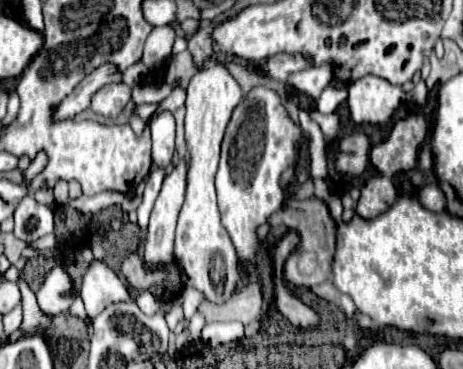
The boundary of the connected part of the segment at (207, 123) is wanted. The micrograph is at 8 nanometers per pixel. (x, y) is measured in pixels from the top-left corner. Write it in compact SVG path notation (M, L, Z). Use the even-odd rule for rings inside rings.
M213 56L205 58L203 66L189 80L187 86L187 116L185 116L185 138L189 150L189 172L187 172L187 196L177 220L175 236L175 258L183 266L187 284L205 292L207 300L221 304L229 300L237 288L237 252L235 246L221 224L221 214L217 206L215 192L215 172L219 164L219 146L225 134L225 126L231 118L231 110L239 104L241 86L229 74L227 66ZM213 272L221 272L221 282L213 280Z

